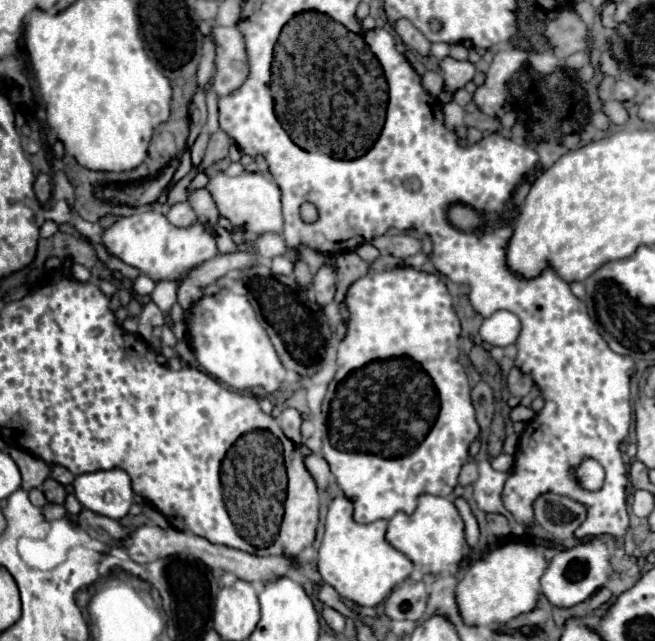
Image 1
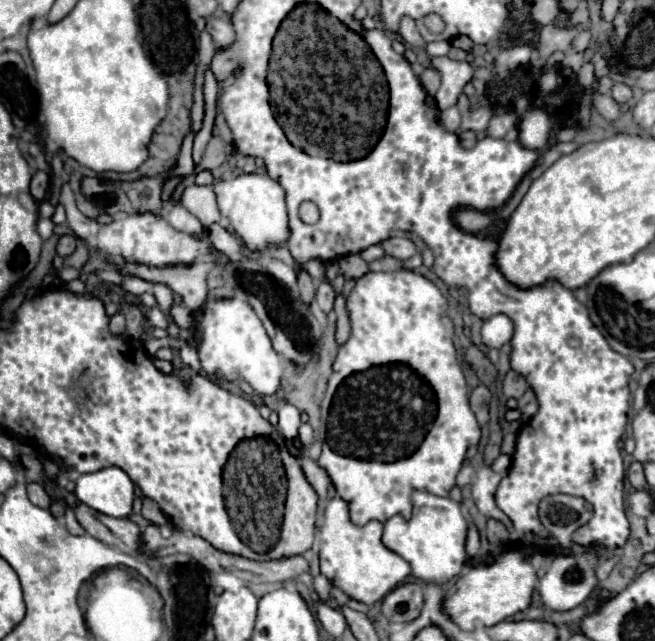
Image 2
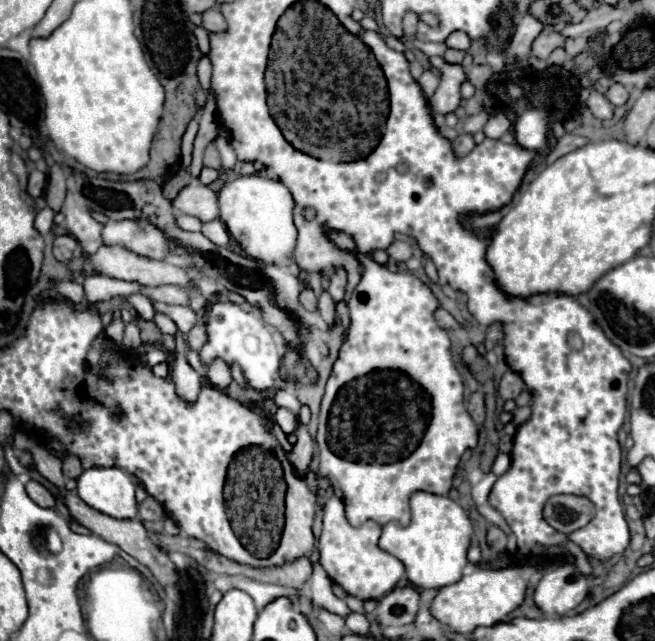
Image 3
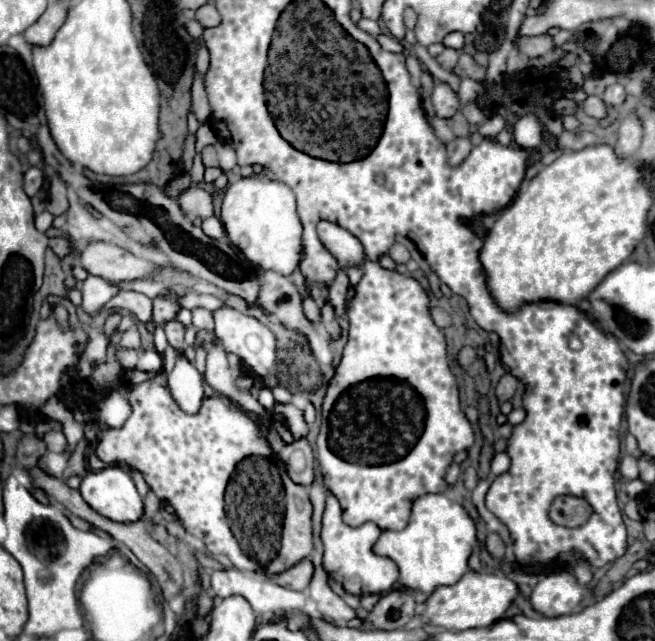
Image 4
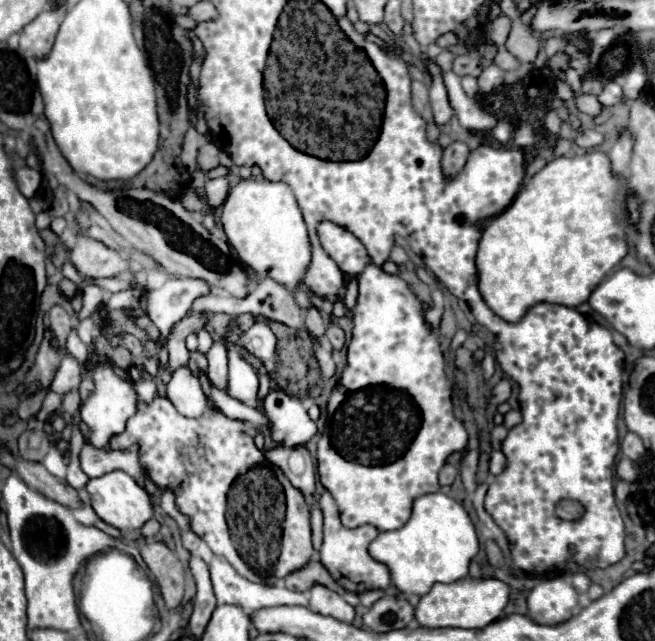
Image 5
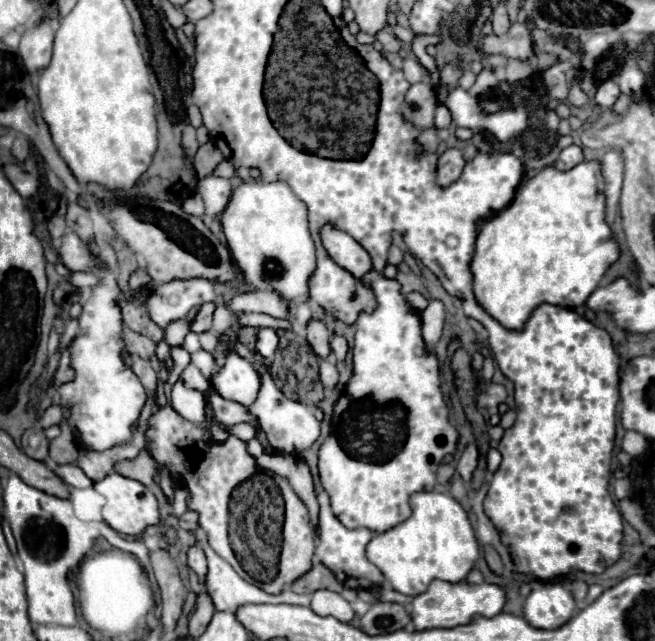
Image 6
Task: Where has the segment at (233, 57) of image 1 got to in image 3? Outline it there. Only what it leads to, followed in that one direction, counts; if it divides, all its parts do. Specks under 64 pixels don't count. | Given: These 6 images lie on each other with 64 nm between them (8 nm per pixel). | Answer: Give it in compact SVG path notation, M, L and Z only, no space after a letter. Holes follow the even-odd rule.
M212 8L212 10L208 10L208 12L202 14L202 28L206 28L208 32L226 32L228 30L228 24L222 18L220 10L218 8Z

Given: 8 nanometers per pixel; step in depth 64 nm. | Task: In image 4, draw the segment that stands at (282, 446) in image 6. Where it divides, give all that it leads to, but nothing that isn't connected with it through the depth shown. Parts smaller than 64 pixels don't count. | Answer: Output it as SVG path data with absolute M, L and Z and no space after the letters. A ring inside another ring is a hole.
M276 404L276 406L274 406L274 412L284 414L286 426L288 426L288 430L294 434L294 438L302 438L302 436L308 434L308 426L306 426L306 422L304 422L302 410L296 408L294 404L286 404L286 406Z

